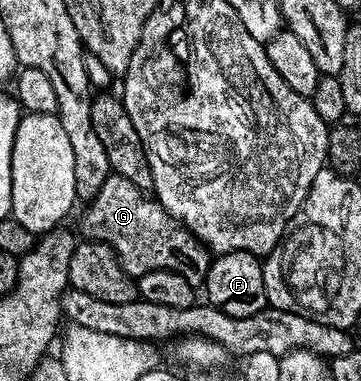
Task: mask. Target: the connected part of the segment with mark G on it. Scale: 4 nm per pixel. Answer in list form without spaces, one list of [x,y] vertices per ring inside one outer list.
[[[108,175],[106,185],[102,185],[100,192],[85,206],[88,207],[84,211],[87,238],[107,243],[127,275],[139,277],[166,269],[182,273],[192,287],[203,288],[210,262],[208,248],[187,229],[182,230],[180,222],[159,201],[152,197],[144,199],[144,195],[134,181],[126,181],[121,175]]]

